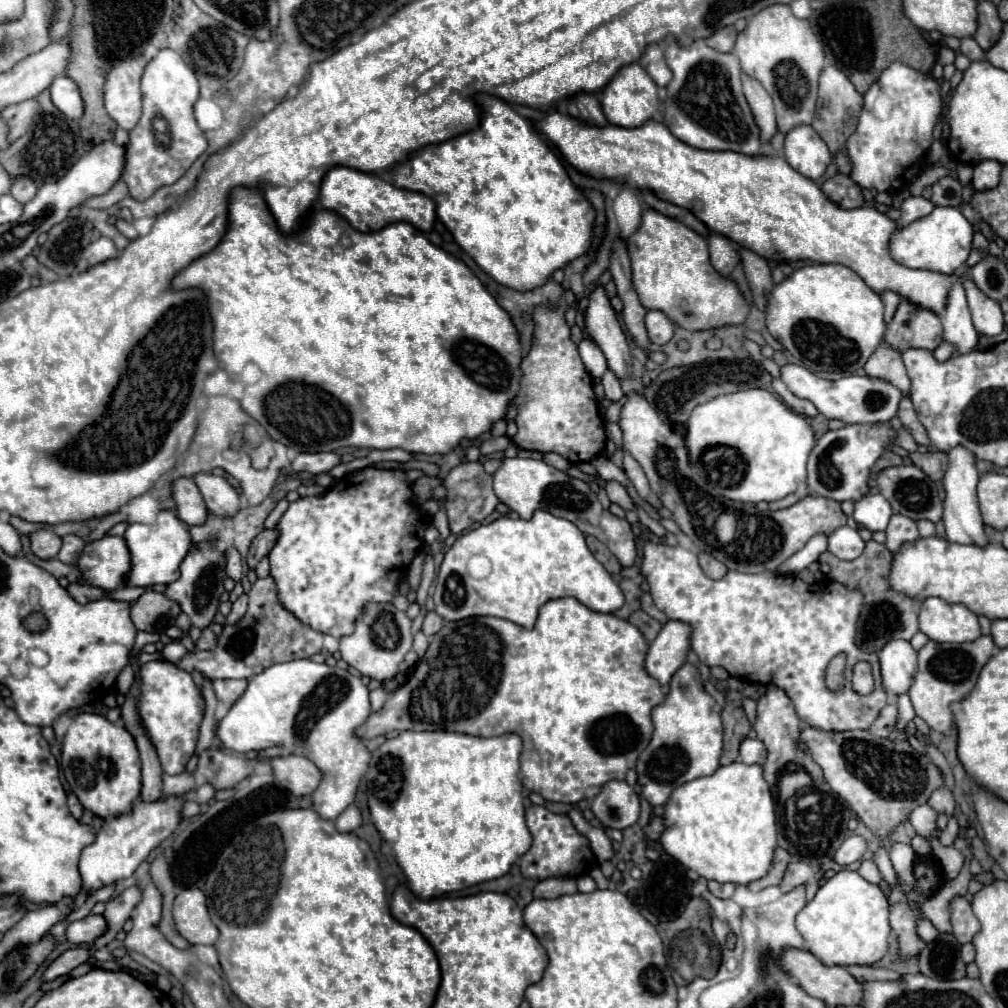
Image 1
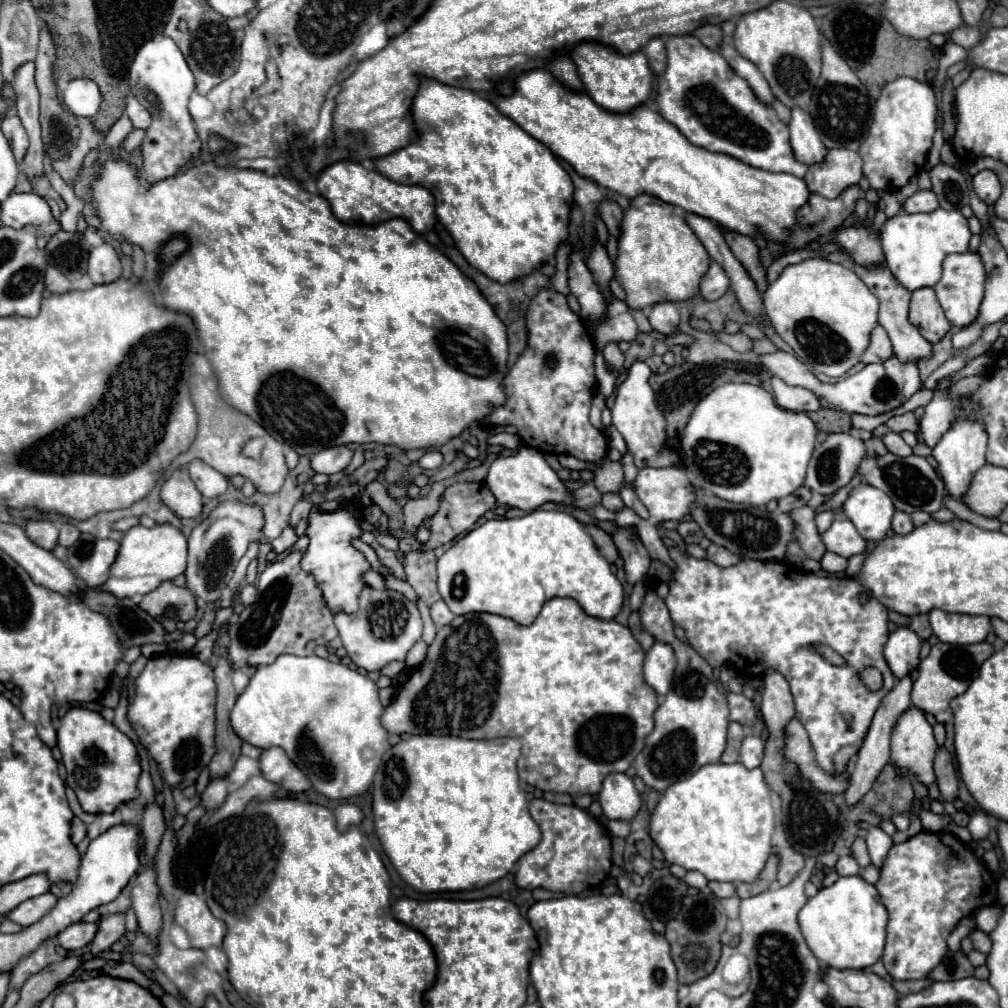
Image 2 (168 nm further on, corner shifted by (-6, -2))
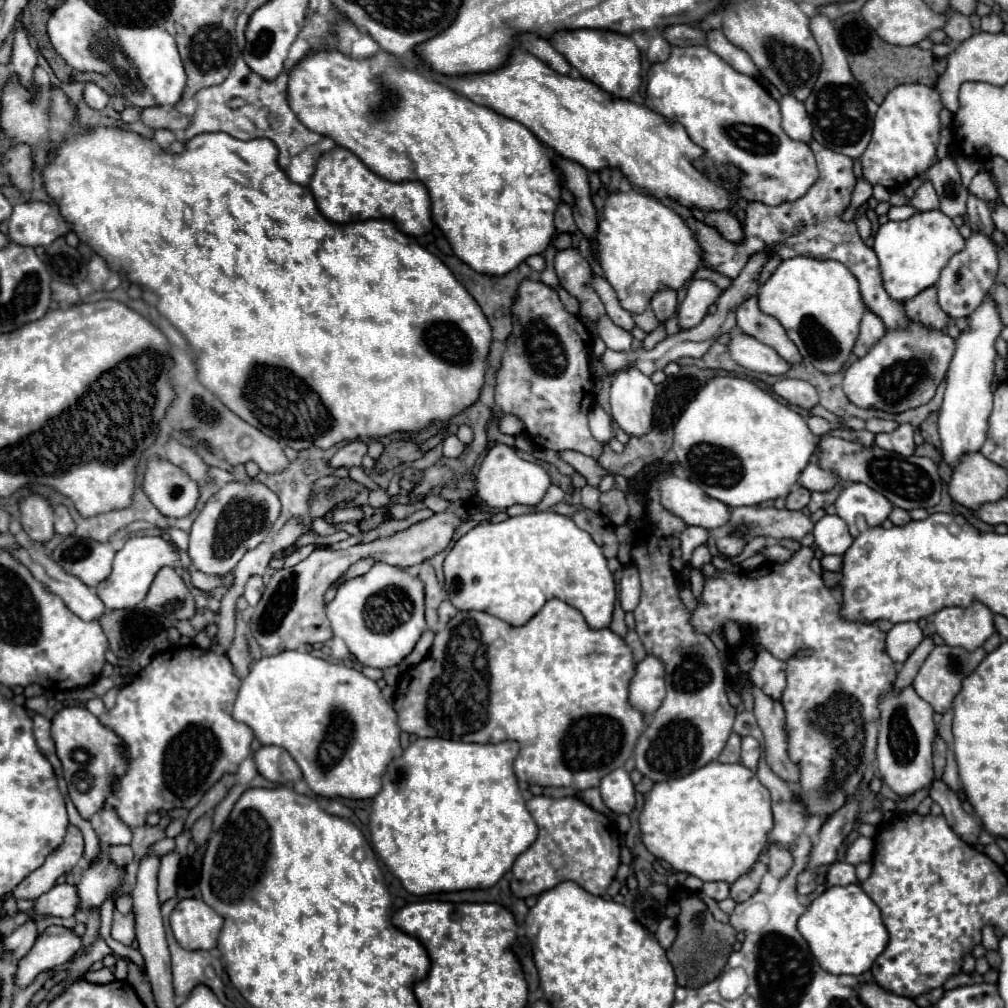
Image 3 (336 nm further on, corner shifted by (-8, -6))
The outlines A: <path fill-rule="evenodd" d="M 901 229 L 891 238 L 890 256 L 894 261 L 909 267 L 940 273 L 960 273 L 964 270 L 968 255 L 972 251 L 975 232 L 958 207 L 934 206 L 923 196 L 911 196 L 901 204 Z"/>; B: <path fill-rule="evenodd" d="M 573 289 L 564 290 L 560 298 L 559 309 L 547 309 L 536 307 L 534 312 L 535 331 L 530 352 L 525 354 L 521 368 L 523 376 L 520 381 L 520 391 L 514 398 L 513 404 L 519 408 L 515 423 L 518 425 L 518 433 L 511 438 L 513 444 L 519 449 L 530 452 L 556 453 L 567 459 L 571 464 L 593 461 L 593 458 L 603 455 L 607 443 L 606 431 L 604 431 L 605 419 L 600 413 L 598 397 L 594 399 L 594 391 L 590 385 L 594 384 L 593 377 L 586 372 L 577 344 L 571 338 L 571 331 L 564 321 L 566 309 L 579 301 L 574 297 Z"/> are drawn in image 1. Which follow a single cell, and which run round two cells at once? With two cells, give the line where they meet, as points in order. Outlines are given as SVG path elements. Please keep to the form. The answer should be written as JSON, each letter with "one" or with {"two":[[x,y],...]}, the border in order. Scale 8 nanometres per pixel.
{"A":{"two":[[934,206],[924,216],[901,227]]},"B":"one"}

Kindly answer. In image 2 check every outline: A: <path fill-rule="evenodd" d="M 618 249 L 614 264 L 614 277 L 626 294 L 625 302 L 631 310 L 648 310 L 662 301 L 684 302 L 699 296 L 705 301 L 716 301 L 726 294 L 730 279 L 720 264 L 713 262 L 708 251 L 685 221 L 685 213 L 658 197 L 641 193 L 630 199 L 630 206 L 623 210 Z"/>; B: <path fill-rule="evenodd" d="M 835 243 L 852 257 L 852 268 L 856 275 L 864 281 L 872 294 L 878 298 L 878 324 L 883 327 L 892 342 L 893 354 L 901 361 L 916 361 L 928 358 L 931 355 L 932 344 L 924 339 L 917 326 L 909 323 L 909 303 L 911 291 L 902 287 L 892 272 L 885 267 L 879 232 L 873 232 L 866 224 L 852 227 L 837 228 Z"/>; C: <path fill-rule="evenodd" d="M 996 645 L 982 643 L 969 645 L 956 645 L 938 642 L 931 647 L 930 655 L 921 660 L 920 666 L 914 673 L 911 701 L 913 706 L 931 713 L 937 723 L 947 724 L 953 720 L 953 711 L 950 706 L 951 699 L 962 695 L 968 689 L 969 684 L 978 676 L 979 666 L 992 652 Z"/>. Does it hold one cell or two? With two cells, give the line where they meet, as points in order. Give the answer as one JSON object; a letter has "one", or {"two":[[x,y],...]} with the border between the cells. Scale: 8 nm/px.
{"A":{"two":[[712,261],[699,281],[699,295]]},"B":{"two":[[883,262],[871,266],[857,262],[852,264]]},"C":"one"}

